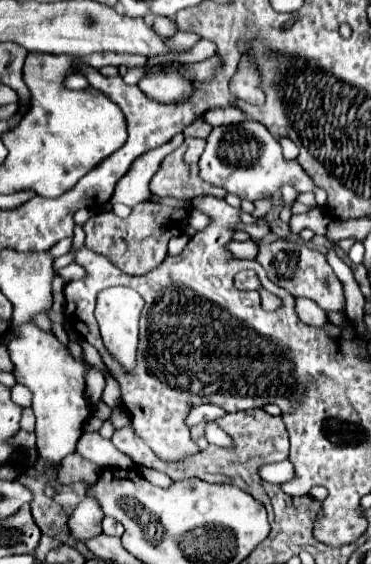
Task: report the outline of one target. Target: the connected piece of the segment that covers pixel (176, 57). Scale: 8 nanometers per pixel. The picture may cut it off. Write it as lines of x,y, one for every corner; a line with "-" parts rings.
201,39
196,45
194,45
190,51
184,53
170,53
169,55
161,55
153,57
147,61
151,65
155,63
165,63
179,61
182,63
197,63
208,59
216,53
216,46
214,43

